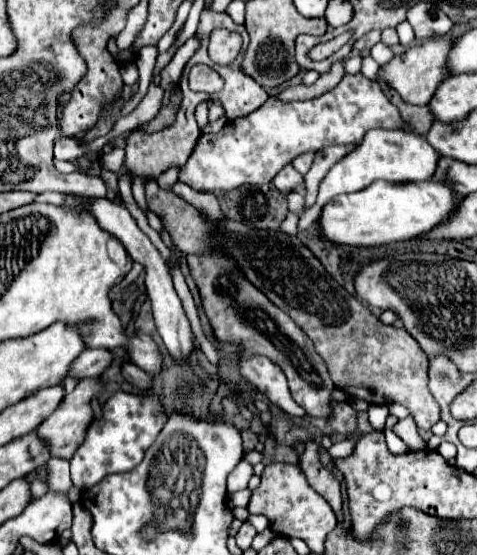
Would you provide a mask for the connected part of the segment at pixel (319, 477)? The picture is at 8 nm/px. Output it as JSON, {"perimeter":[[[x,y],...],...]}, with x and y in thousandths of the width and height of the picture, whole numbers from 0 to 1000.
{"perimeter":[[[648,795],[639,805],[639,816],[631,823],[631,845],[644,856],[652,877],[665,881],[665,888],[673,888],[690,910],[702,917],[711,939],[715,939],[715,892],[711,892],[711,867],[698,859],[698,852],[690,845],[681,845],[669,831],[673,823],[673,809],[660,795]]]}

